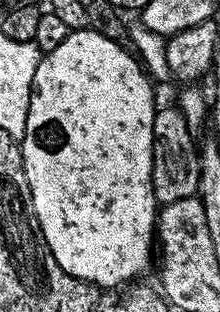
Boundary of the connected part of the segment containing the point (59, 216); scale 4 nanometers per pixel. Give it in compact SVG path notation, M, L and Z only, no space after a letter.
M88 27L70 31L69 36L63 38L63 43L60 46L55 46L55 50L44 53L35 70L33 93L29 96L25 137L19 141L23 166L33 199L33 209L37 215L43 238L47 242L51 254L55 254L55 262L59 262L59 266L63 266L63 270L67 270L67 274L80 280L86 280L89 284L96 284L101 290L112 290L118 286L128 285L141 278L141 275L148 270L149 259L152 256L154 259L155 256L155 233L157 232L157 217L159 215L159 205L153 193L154 85L145 68L139 63L138 57L128 47L126 47L127 49L121 47L125 46Z

